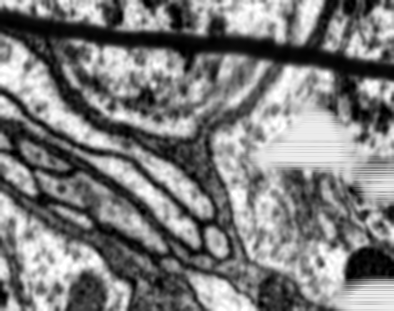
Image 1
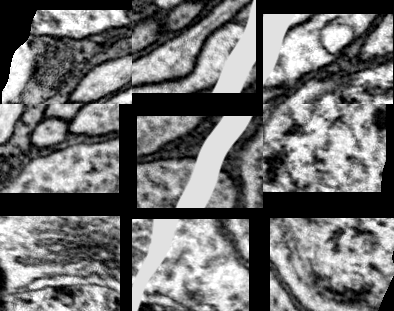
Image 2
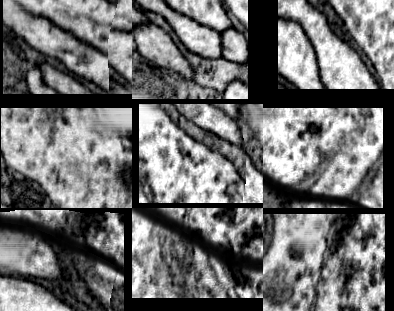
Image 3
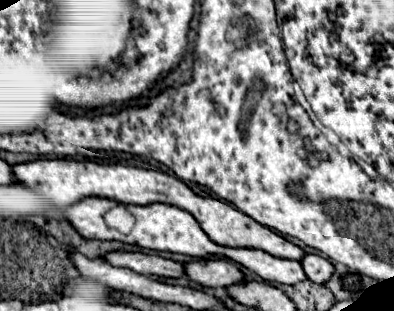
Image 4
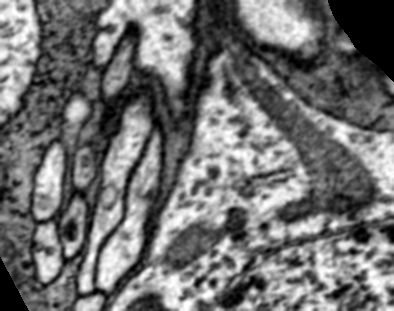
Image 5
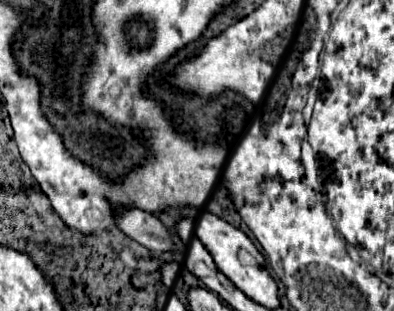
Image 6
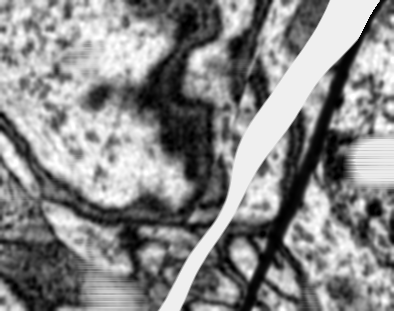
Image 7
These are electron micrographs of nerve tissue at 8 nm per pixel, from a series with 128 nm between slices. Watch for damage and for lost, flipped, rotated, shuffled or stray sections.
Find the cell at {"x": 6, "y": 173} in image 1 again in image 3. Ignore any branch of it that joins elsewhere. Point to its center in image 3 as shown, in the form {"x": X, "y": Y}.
{"x": 209, "y": 118}

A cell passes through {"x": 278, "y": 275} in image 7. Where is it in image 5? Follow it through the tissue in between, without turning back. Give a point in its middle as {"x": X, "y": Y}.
{"x": 121, "y": 251}

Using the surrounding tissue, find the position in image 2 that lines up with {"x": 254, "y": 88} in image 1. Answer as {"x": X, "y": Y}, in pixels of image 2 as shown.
{"x": 220, "y": 238}

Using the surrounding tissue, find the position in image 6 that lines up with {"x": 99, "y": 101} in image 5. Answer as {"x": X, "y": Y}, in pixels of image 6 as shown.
{"x": 113, "y": 220}

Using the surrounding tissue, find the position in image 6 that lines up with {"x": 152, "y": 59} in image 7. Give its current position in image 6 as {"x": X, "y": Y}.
{"x": 160, "y": 46}

